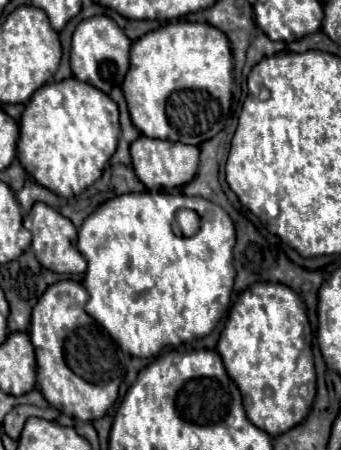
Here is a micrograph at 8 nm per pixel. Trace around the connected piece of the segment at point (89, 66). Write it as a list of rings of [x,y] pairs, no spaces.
[[[109,16],[87,18],[77,26],[73,34],[73,44],[71,44],[73,76],[109,94],[113,88],[119,88],[123,84],[123,78],[129,70],[129,50],[131,50],[131,40]]]

